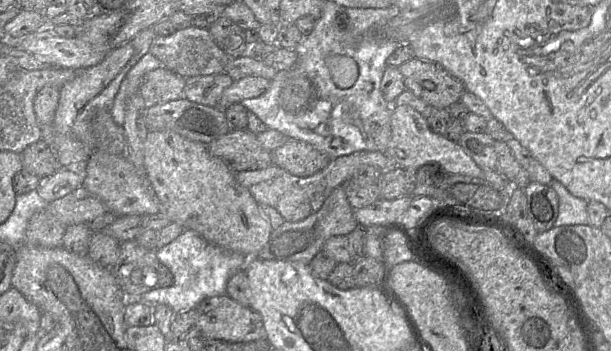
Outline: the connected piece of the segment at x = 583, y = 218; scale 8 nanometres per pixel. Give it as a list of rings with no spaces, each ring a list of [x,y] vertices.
[[[553,179],[549,184],[559,197],[559,212],[554,226],[587,225],[587,201],[572,195],[558,180]]]

